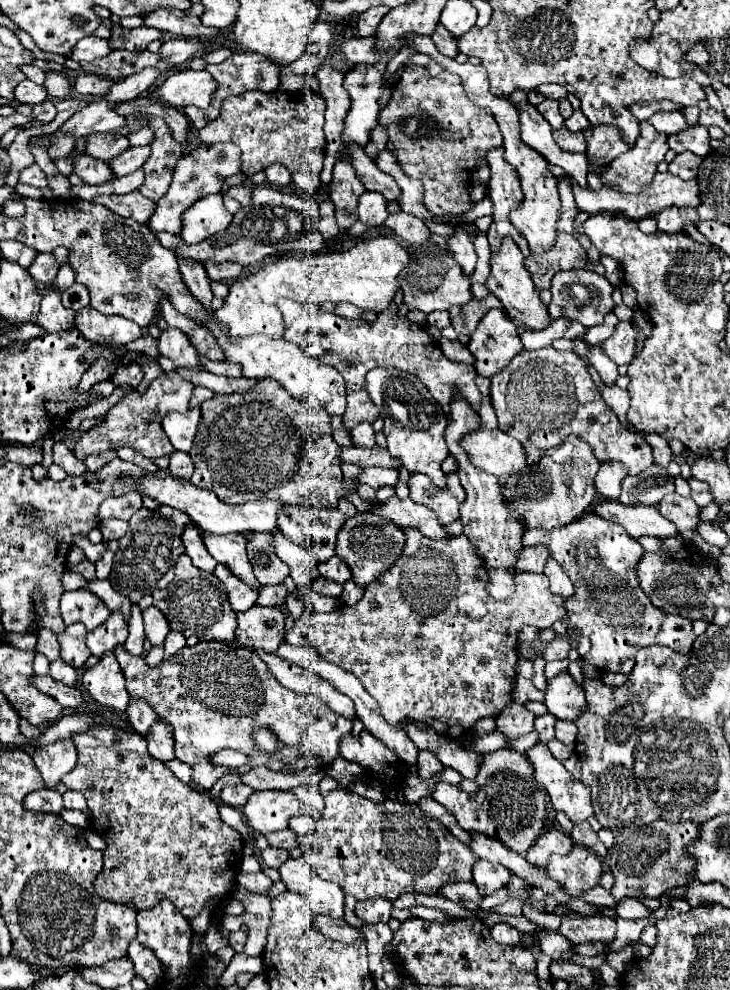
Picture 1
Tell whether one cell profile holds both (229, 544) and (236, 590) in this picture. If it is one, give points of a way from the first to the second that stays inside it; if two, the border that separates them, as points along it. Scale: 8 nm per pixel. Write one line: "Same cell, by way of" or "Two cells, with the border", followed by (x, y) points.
Two cells, with the border (219, 564), (225, 565), (225, 568), (228, 568), (229, 572), (237, 577), (237, 580), (259, 592)

